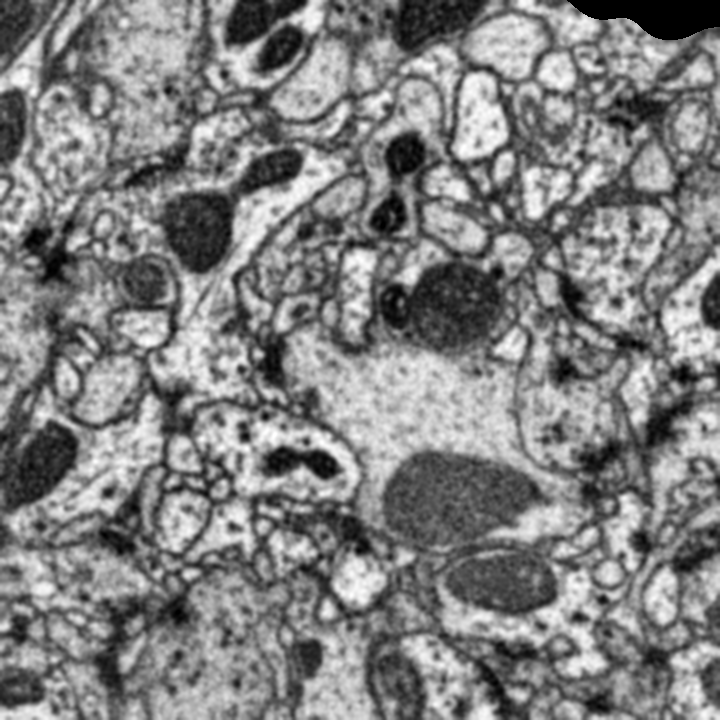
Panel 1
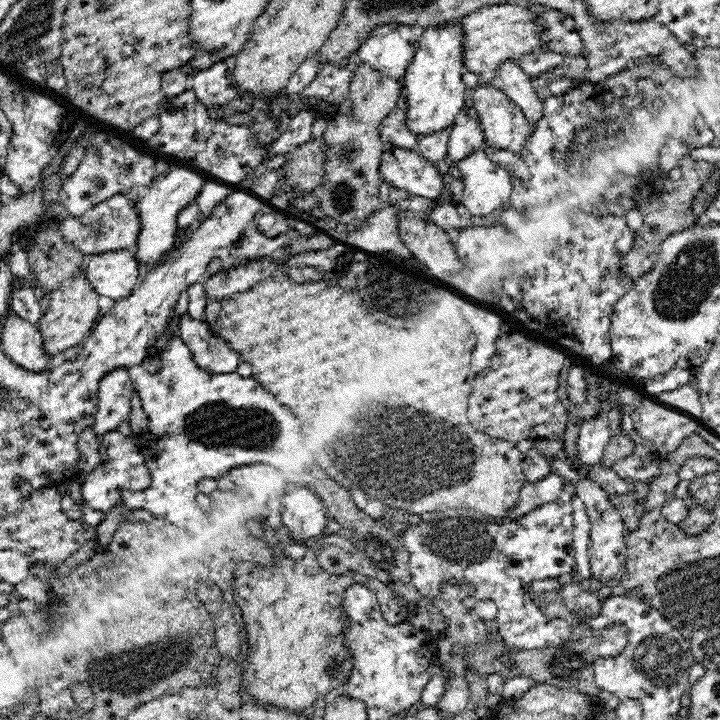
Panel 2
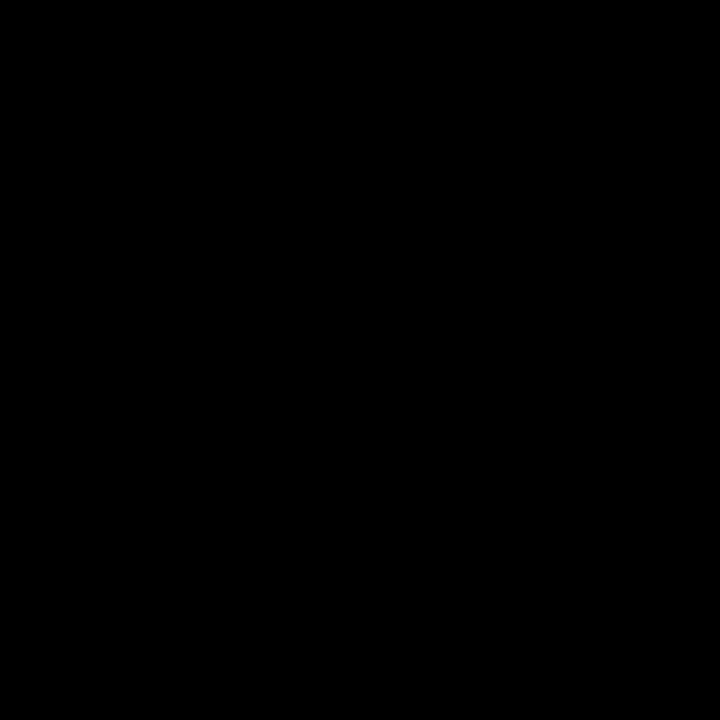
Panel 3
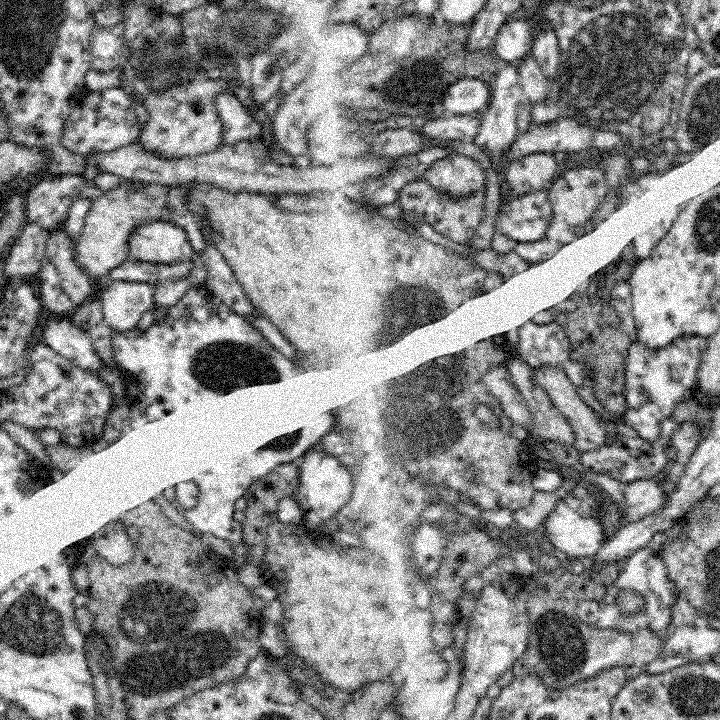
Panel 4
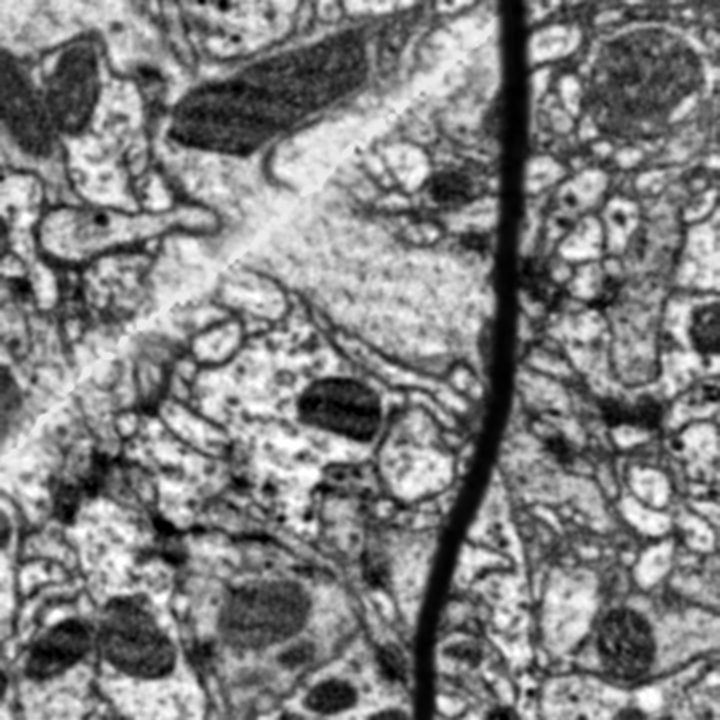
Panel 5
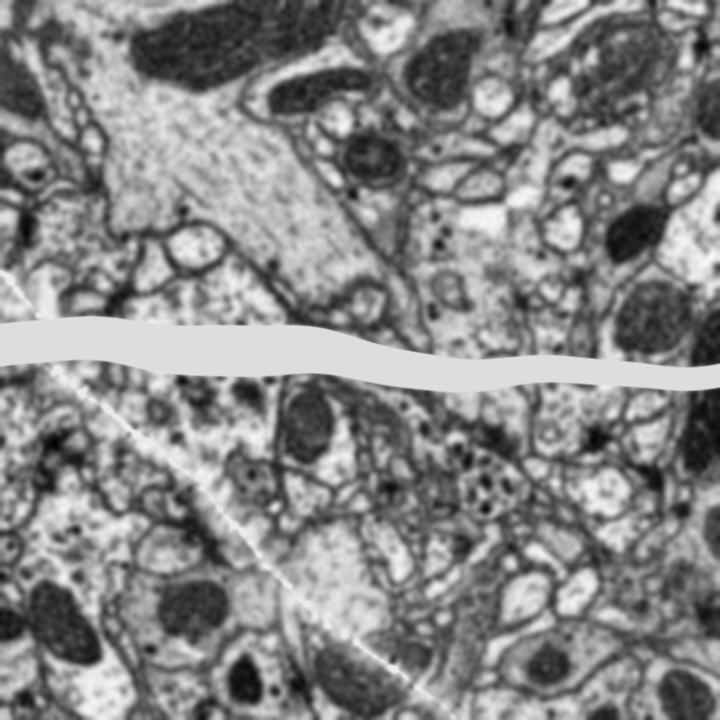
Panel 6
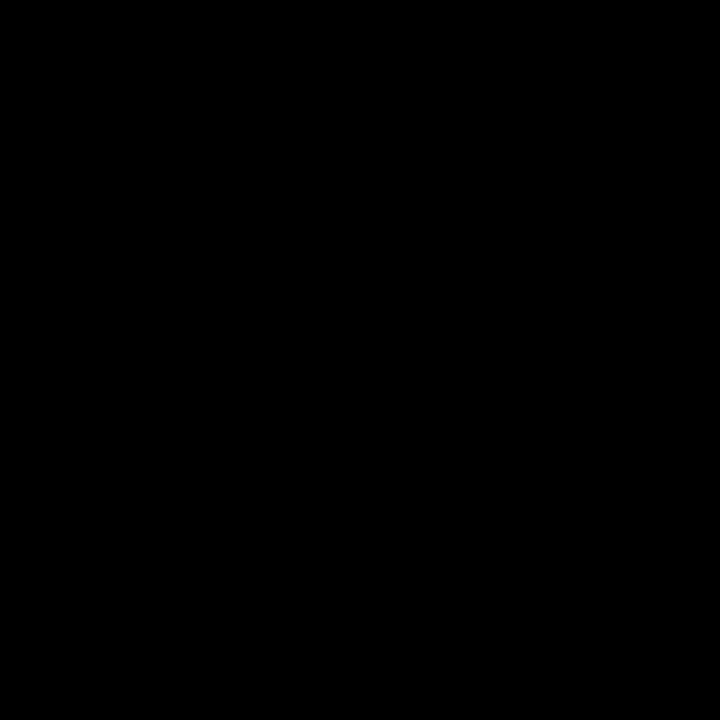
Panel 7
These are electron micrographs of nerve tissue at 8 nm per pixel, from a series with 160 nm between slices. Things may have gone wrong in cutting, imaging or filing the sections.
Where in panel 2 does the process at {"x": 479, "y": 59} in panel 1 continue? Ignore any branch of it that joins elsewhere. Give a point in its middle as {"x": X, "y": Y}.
{"x": 493, "y": 35}

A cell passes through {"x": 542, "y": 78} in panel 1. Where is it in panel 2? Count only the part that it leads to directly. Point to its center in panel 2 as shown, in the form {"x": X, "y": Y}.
{"x": 511, "y": 78}

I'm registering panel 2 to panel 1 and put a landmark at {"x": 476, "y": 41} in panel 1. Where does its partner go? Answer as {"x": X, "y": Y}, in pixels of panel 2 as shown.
{"x": 431, "y": 30}

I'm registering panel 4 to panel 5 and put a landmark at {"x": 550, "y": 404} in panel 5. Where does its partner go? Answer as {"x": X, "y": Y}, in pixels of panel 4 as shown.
{"x": 510, "y": 408}

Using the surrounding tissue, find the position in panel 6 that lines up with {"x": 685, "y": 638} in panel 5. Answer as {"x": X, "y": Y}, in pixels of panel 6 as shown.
{"x": 618, "y": 647}

